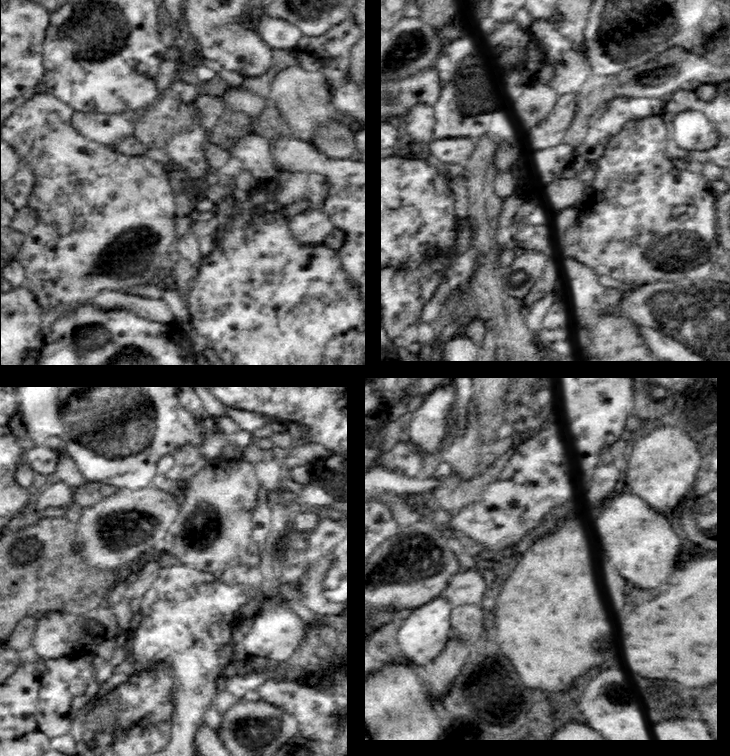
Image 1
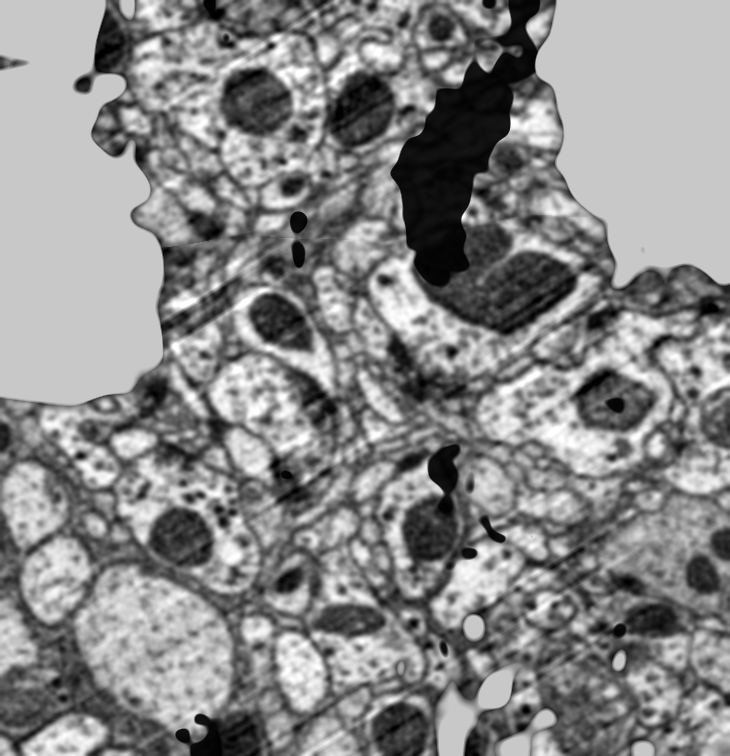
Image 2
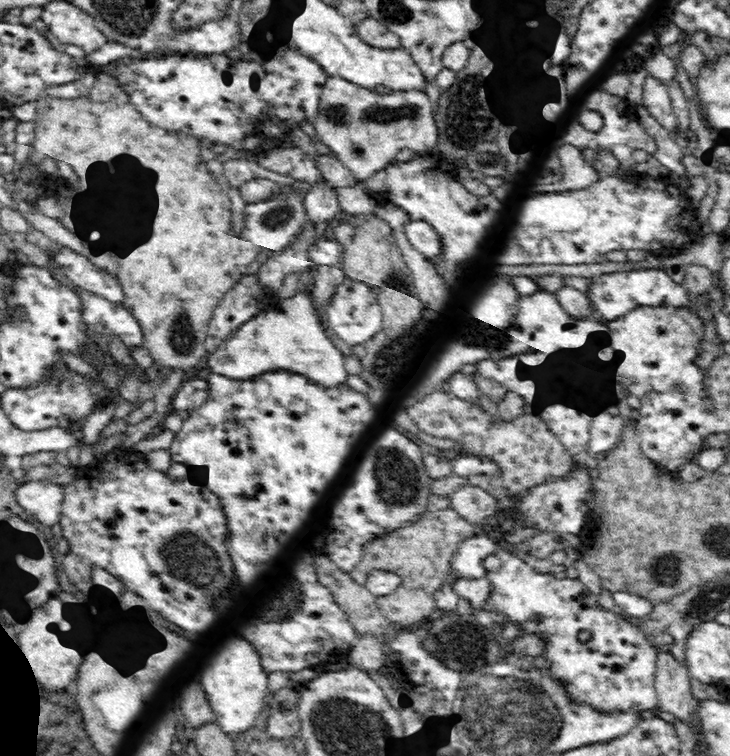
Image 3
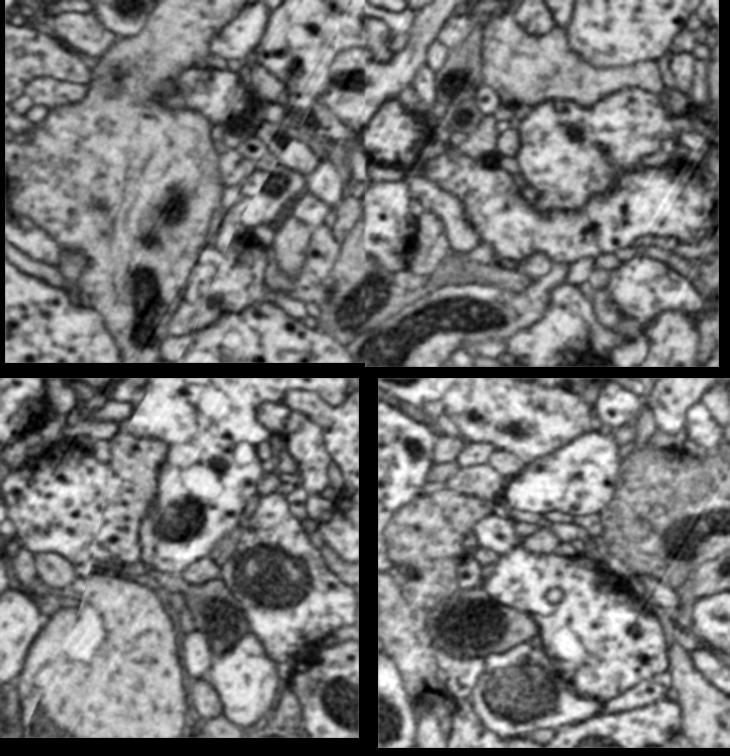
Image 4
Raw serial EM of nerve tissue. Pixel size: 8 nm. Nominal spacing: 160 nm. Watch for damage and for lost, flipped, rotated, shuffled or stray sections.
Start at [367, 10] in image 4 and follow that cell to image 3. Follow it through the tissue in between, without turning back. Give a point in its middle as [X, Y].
[317, 30]

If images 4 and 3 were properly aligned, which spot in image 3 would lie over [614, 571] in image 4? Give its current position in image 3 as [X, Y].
[599, 595]

